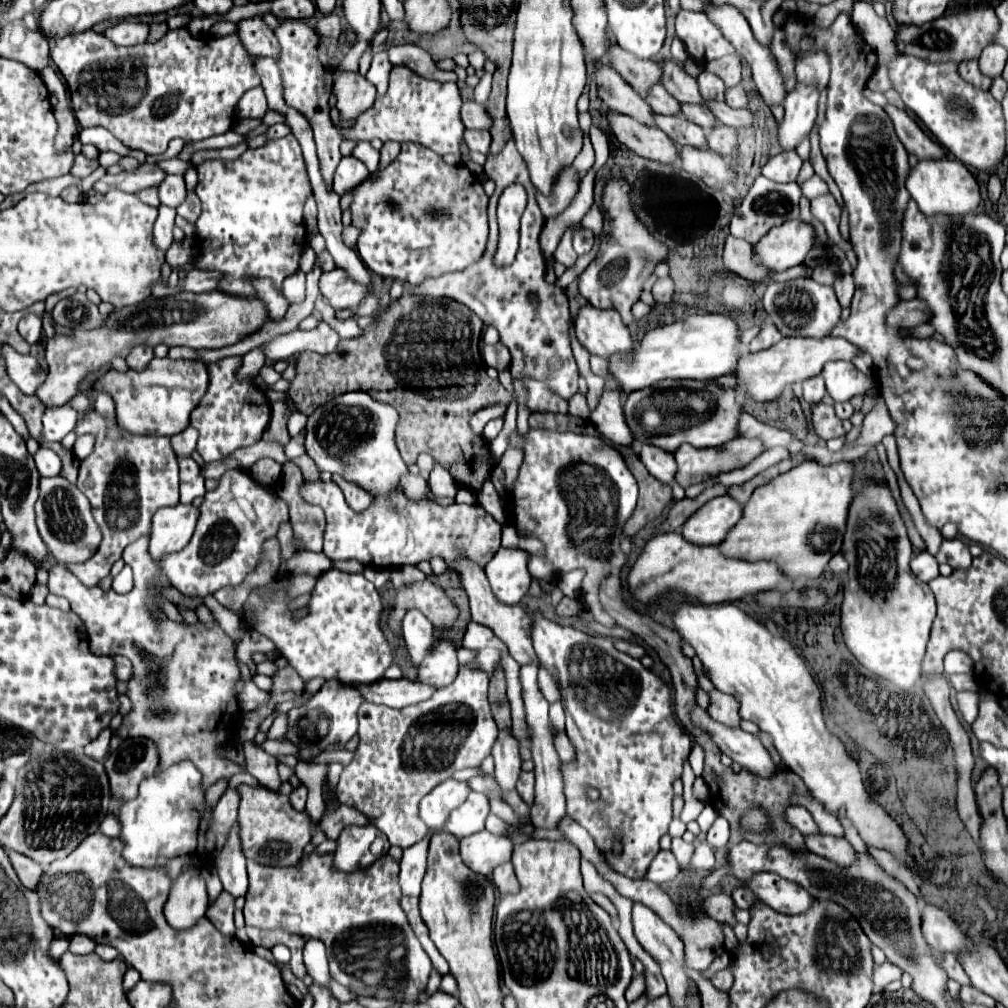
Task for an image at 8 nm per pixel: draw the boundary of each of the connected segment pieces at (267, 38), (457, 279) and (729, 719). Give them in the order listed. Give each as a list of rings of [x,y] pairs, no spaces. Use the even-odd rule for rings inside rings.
[[[263,15],[239,21],[239,37],[253,57],[271,57],[279,61],[279,41],[275,41],[275,31],[263,21]]]
[[[509,141],[497,155],[487,155],[485,173],[495,181],[497,189],[489,201],[489,239],[487,249],[475,265],[469,265],[463,269],[463,273],[447,273],[437,279],[427,279],[421,285],[409,285],[405,283],[405,293],[409,295],[421,295],[427,299],[439,299],[449,297],[463,305],[467,305],[471,311],[479,315],[479,319],[485,325],[493,325],[499,331],[501,343],[507,345],[511,351],[511,375],[515,379],[533,379],[543,381],[545,385],[551,385],[555,393],[559,393],[563,399],[573,397],[577,389],[577,363],[569,345],[569,301],[567,295],[557,287],[545,281],[545,257],[539,249],[539,233],[543,229],[545,217],[535,201],[535,187],[531,185],[531,179],[527,177],[527,165],[523,165],[523,159],[519,157],[519,151],[515,149],[515,143]],[[509,183],[521,183],[527,191],[527,209],[521,217],[521,239],[519,239],[519,251],[515,257],[515,263],[509,267],[495,267],[491,263],[491,255],[495,253],[498,243],[499,227],[497,221],[497,206],[503,189]],[[529,289],[535,289],[541,293],[541,305],[535,307],[529,303],[527,293]]]
[[[713,691],[709,695],[711,695],[709,715],[727,727],[739,727],[741,717],[739,717],[739,703],[735,701],[735,697],[719,691]]]

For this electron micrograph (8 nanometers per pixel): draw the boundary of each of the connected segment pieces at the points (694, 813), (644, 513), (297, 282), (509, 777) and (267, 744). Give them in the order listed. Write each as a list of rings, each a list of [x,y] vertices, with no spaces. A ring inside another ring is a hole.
[[[689,779],[689,783],[687,783],[687,789],[685,789],[685,807],[683,807],[683,813],[681,813],[681,821],[683,823],[689,823],[689,821],[695,821],[697,817],[699,817],[699,813],[703,811],[703,803],[699,803],[699,801],[695,801],[695,797],[691,795],[691,789],[689,789],[689,785],[693,783],[693,779]]]
[[[617,447],[617,449],[623,453],[623,459],[627,461],[627,467],[631,469],[631,473],[639,485],[639,501],[637,501],[635,513],[627,519],[627,525],[623,525],[623,533],[627,537],[633,537],[647,523],[647,519],[655,521],[663,513],[663,509],[673,499],[673,495],[671,495],[669,485],[665,485],[665,483],[657,481],[653,475],[649,475],[649,471],[639,461],[639,457],[633,453],[631,447]]]
[[[299,269],[299,273],[293,273],[291,277],[287,277],[287,281],[283,281],[281,293],[289,303],[305,301],[305,273]]]
[[[507,729],[499,731],[491,755],[495,761],[495,779],[499,781],[499,785],[505,791],[515,789],[515,781],[521,775],[521,755],[517,739],[513,739]]]
[[[267,739],[262,744],[260,744],[259,747],[274,756],[293,755],[295,757],[298,757],[298,748],[284,739]]]

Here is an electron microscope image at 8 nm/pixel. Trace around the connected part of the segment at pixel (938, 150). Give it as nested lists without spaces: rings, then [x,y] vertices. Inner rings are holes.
[[[887,105],[885,111],[889,113],[889,117],[891,117],[893,125],[895,125],[895,131],[897,131],[899,141],[905,145],[905,149],[911,155],[919,157],[921,161],[923,159],[939,159],[939,157],[945,157],[945,149],[935,139],[931,139],[917,125],[917,121],[907,115],[907,111],[897,109],[893,105]]]

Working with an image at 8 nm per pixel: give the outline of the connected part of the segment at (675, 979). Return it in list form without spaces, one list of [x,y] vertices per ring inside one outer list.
[[[633,903],[633,927],[635,937],[643,945],[643,949],[655,957],[661,965],[661,975],[667,981],[667,993],[671,995],[673,1003],[677,1007],[687,1007],[687,975],[685,975],[685,961],[683,961],[683,941],[677,937],[677,933],[663,923],[661,917],[657,917],[651,909],[647,909],[643,903]]]

